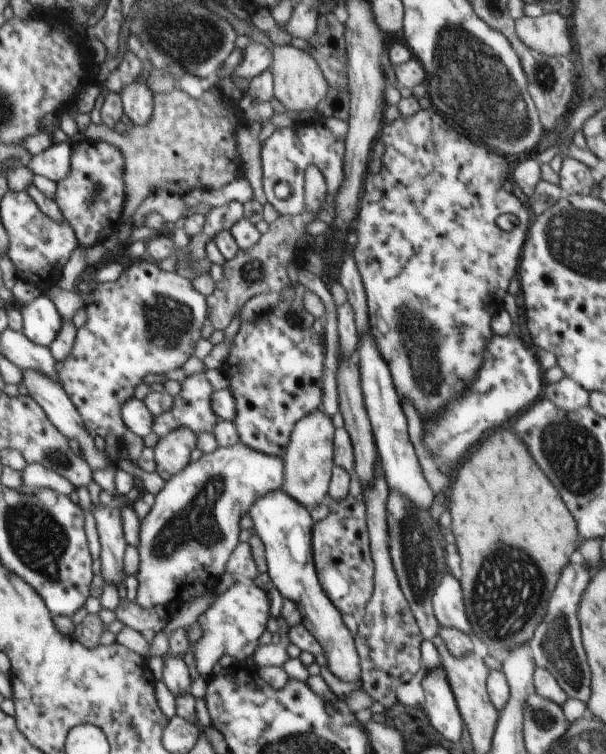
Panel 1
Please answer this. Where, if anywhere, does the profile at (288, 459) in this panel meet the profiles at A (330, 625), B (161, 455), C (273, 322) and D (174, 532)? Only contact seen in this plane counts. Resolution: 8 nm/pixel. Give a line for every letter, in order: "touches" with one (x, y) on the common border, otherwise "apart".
A: touches (295, 499)
B: apart
C: touches (292, 430)
D: touches (283, 474)

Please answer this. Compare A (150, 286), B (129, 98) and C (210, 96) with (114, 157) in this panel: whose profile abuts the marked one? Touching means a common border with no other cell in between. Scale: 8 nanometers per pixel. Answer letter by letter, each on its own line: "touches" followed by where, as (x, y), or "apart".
A: apart
B: apart
C: touches (124, 171)

